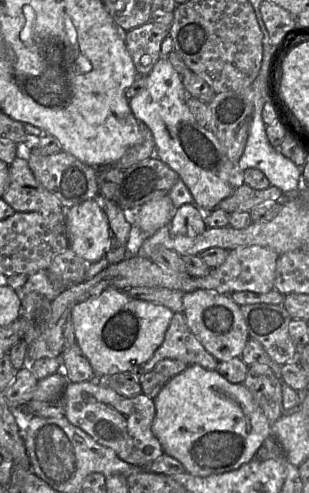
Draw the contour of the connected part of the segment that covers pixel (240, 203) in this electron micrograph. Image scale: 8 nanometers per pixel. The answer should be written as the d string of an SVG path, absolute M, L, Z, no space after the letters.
M246 184L236 188L234 192L217 205L228 214L234 212L250 212L254 207L265 202L282 201L283 192L275 187L270 186L264 190L255 190Z

